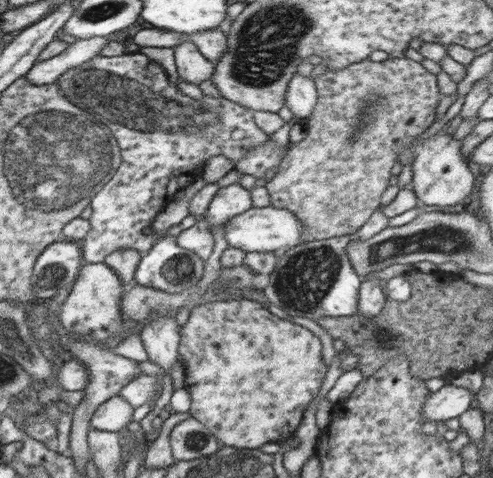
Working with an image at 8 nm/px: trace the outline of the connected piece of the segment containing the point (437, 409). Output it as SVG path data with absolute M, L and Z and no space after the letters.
M446 384L437 392L433 392L421 408L424 409L426 421L445 421L473 408L476 403L474 399L475 394L471 390Z

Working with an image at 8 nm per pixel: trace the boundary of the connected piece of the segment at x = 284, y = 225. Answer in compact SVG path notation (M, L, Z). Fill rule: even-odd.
M270 205L262 208L250 207L246 212L228 220L224 229L224 238L229 247L238 248L244 253L274 252L282 247L293 248L297 244L304 243L302 240L302 233L304 233L302 222L292 212Z

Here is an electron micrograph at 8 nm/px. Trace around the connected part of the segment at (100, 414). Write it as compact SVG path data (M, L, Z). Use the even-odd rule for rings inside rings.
M119 395L106 400L92 415L89 422L91 428L116 434L132 420L134 408Z

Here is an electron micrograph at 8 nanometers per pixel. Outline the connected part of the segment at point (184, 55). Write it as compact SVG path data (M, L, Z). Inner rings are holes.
M182 42L174 47L174 58L182 80L196 85L211 80L215 64L200 53L194 42Z

